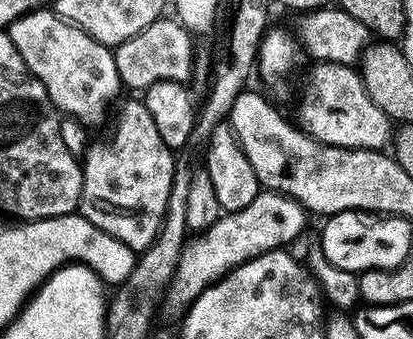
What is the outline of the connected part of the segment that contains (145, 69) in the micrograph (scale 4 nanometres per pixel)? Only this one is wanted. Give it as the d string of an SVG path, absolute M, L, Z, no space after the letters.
M160 17L151 22L140 34L120 43L114 50L120 82L127 88L145 91L162 80L188 82L195 66L192 36L174 18Z

